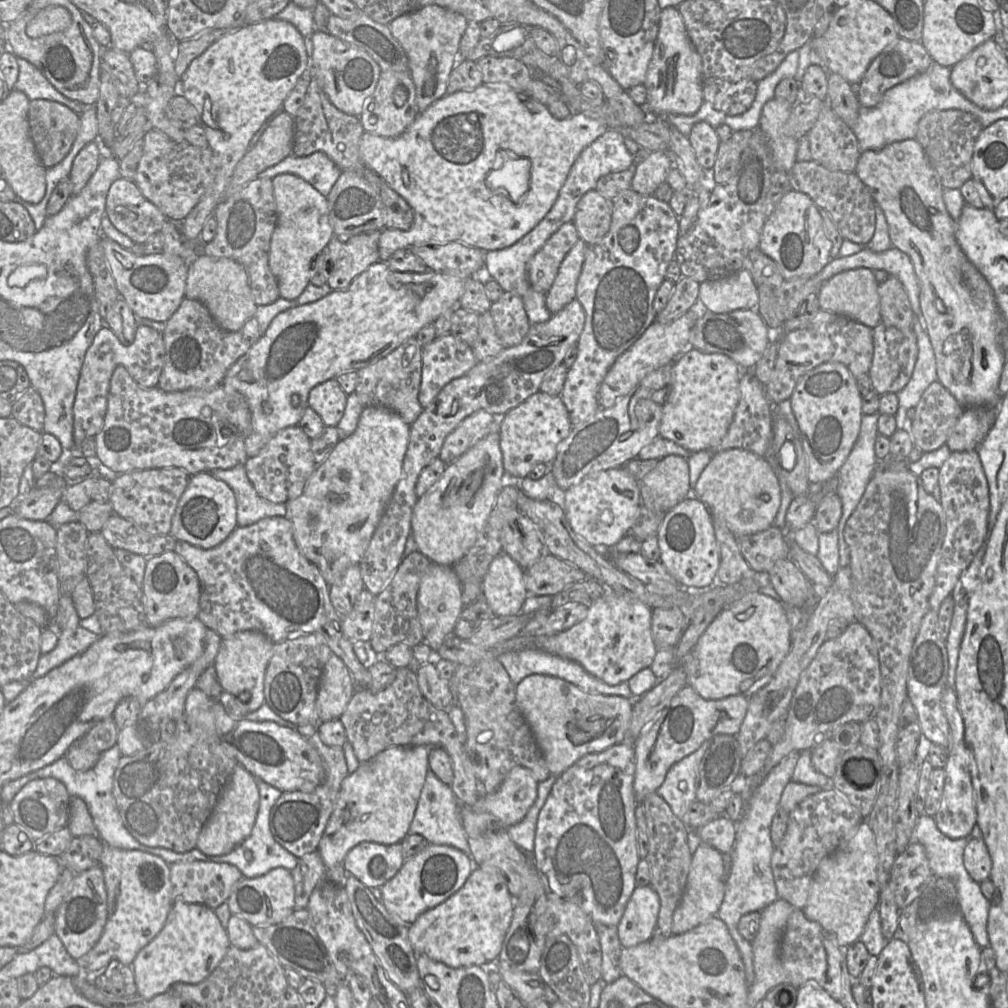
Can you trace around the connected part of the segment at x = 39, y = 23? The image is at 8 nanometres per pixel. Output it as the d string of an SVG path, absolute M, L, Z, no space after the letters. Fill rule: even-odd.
M52 5L40 10L29 21L26 33L30 37L41 37L67 29L72 23L70 12L62 6Z

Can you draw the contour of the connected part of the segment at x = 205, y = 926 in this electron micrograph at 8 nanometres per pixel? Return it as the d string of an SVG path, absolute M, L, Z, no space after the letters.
M174 903L160 933L132 963L137 994L145 999L166 992L175 983L198 984L219 965L231 946L227 930L214 910L200 904Z

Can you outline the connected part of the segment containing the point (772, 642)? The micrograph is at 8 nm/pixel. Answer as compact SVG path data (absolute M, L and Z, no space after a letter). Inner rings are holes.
M751 592L724 608L708 625L693 649L684 657L687 686L691 686L706 700L723 699L731 695L750 698L774 676L778 667L790 652L791 628L784 605L779 598L759 592Z

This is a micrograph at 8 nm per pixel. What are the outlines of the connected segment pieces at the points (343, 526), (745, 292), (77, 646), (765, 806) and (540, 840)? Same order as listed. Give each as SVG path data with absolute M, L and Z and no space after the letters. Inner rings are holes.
M365 406L359 417L355 431L348 437L340 440L333 448L327 458L318 464L314 473L310 477L303 493L296 499L287 502L286 517L290 520L293 528L293 537L300 552L314 565L318 567L327 584L333 584L343 572L350 566L359 564L369 543L374 531L392 497L396 484L398 483L401 474L403 459L409 442L410 425L408 425L399 414L381 406Z
M740 269L734 273L701 282L699 301L713 313L729 313L738 309L757 309L759 295L750 272Z
M80 626L74 630L59 632L59 641L56 647L48 654L41 655L36 670L33 672L32 681L45 676L71 658L85 652L98 639L99 635Z
M791 752L784 757L754 790L748 802L744 804L740 819L736 822L736 837L731 853L723 854L727 878L724 898L717 912L717 917L726 924L738 948L744 965L748 988L755 979L753 952L751 942L739 933L738 922L742 916L751 912L762 911L778 899L771 869L771 858L775 848L771 840L771 823L779 807L784 788L792 781L799 756L799 752Z
M624 741L602 752L587 754L557 776L538 815L534 850L528 855L541 875L546 893L577 904L594 924L617 927L636 887L640 858L636 839L637 800L633 790L635 768L634 742Z

